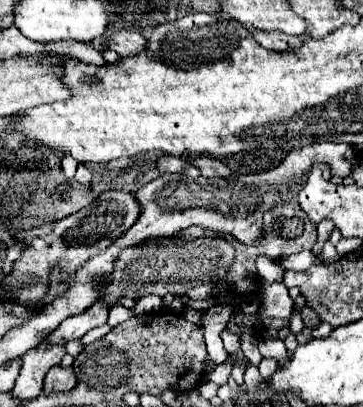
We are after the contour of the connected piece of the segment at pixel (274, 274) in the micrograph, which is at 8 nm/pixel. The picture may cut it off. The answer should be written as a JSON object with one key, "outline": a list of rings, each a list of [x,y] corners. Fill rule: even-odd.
{"outline":[[[258,257],[258,273],[262,273],[262,279],[264,281],[268,281],[268,283],[272,283],[272,281],[282,281],[282,277],[284,277],[284,269],[278,265],[278,263],[274,263],[274,261],[270,261],[268,257],[264,259],[260,259]]]}

